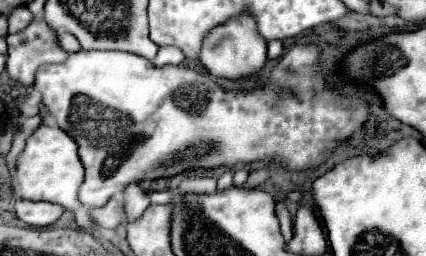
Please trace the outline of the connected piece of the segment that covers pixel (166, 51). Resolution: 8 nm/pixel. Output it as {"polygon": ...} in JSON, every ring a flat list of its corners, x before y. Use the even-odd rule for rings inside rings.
{"polygon":[[161,47,159,53,157,53,157,57,153,59,153,63,157,67,163,67,163,65,179,65,183,61,185,61,185,55,177,47]]}

